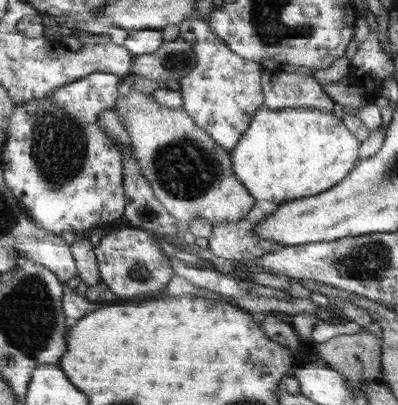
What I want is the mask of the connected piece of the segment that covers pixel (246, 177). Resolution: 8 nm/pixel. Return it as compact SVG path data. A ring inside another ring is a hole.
M264 105L254 115L249 129L236 148L231 150L231 159L236 176L257 201L280 205L288 200L316 196L339 185L360 161L361 146L362 142L348 128L347 123L333 112L308 108L272 110Z

